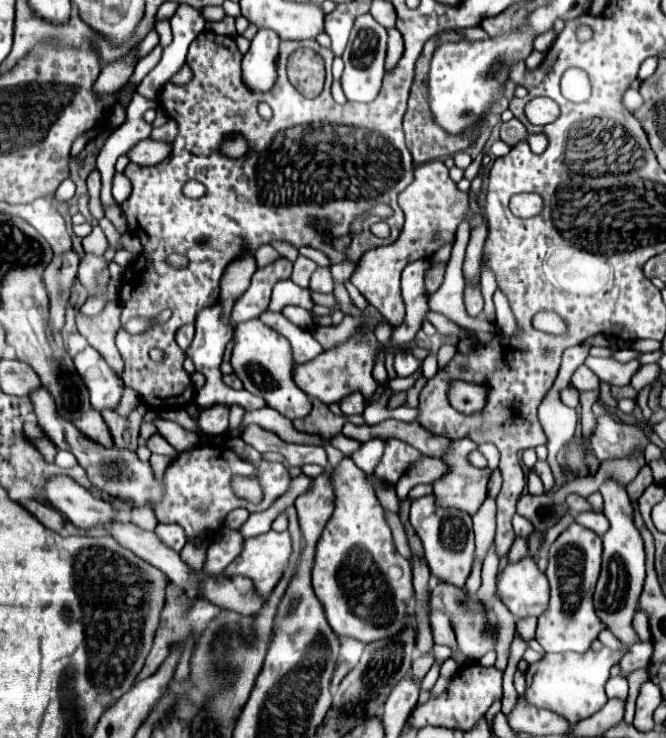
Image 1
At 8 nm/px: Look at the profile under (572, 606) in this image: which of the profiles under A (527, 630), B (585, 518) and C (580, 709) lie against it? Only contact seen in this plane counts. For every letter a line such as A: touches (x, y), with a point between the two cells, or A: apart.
A: touches (535, 627)
B: touches (588, 528)
C: touches (566, 652)

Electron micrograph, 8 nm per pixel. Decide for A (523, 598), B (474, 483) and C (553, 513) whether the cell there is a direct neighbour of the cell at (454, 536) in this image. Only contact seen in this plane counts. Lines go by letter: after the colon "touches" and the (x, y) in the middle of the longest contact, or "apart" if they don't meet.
A: apart
B: touches (450, 506)
C: apart

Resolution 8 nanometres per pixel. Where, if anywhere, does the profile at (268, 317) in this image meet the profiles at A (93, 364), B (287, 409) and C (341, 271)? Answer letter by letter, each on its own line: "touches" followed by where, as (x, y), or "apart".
A: apart
B: touches (280, 335)
C: apart

